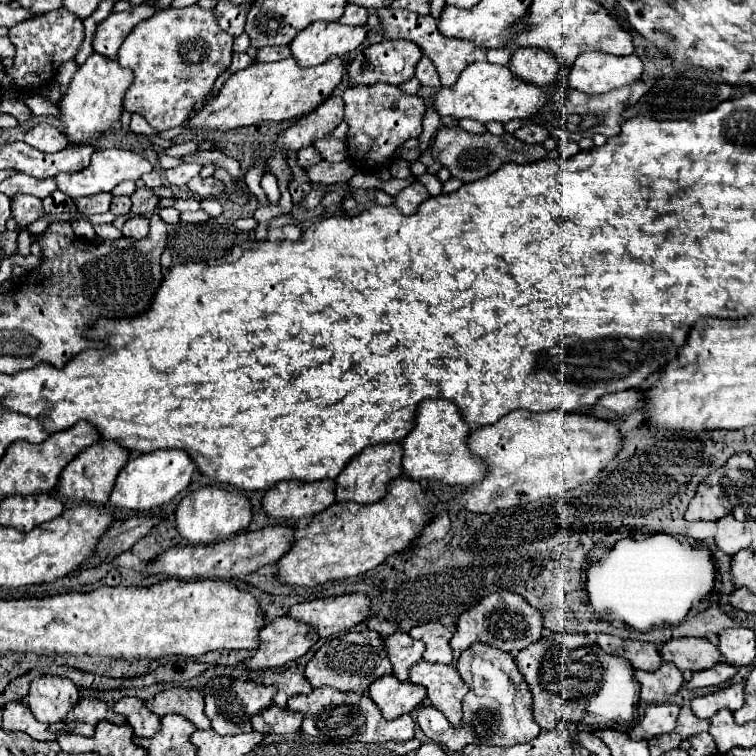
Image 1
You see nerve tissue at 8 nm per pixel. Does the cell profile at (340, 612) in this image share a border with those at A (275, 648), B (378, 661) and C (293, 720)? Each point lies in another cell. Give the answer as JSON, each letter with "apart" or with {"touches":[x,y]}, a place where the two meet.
{"A":{"touches":[306,622]},"B":{"touches":[334,635]},"C":"apart"}

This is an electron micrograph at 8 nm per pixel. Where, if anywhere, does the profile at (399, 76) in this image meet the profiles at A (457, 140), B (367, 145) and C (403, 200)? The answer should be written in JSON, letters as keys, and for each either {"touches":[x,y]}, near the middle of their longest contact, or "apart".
{"A":"apart","B":{"touches":[377,83]},"C":"apart"}

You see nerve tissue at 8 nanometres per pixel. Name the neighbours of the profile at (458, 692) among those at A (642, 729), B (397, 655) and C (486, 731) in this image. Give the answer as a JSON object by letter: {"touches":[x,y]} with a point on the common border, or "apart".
{"A":"apart","B":{"touches":[410,667]},"C":{"touches":[462,703]}}

